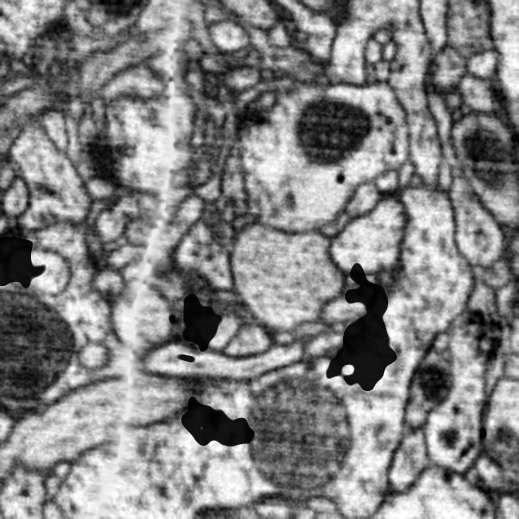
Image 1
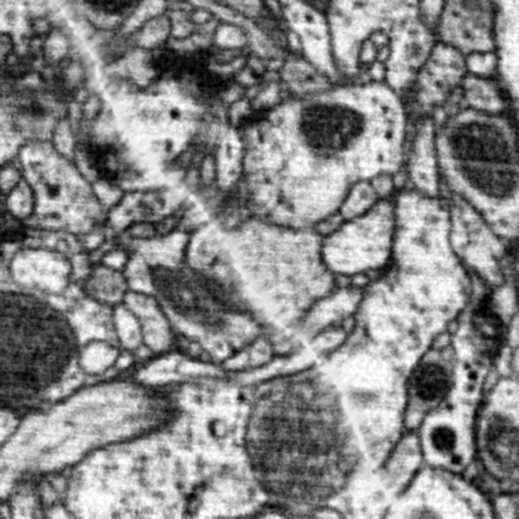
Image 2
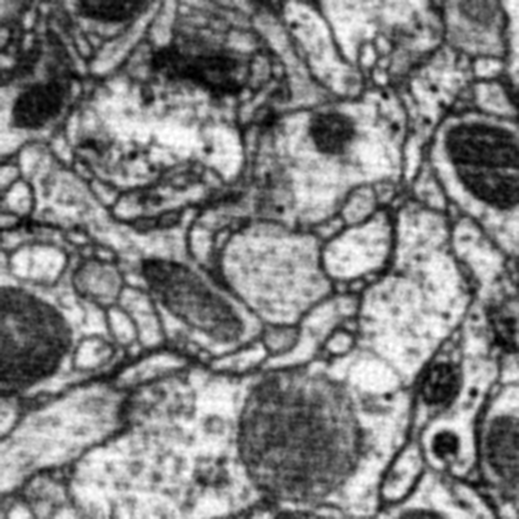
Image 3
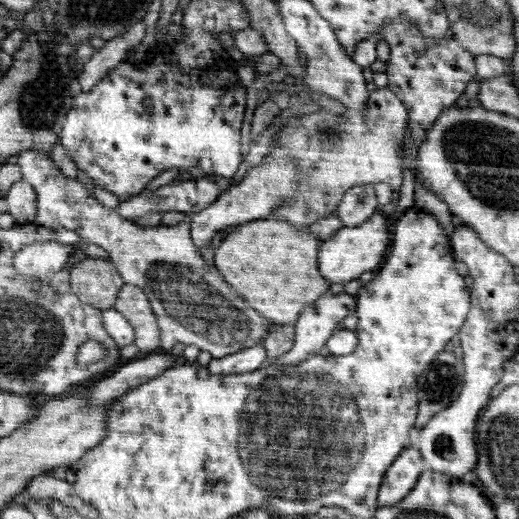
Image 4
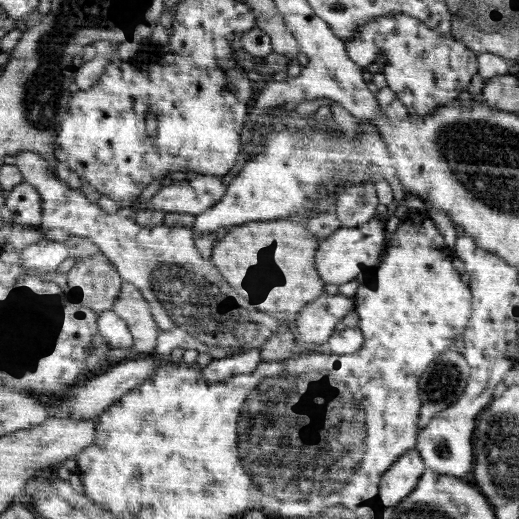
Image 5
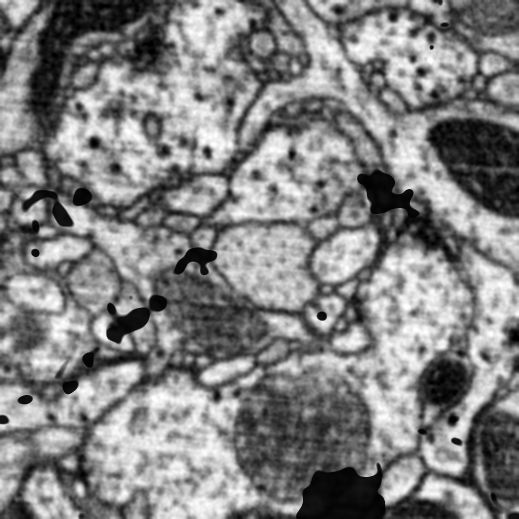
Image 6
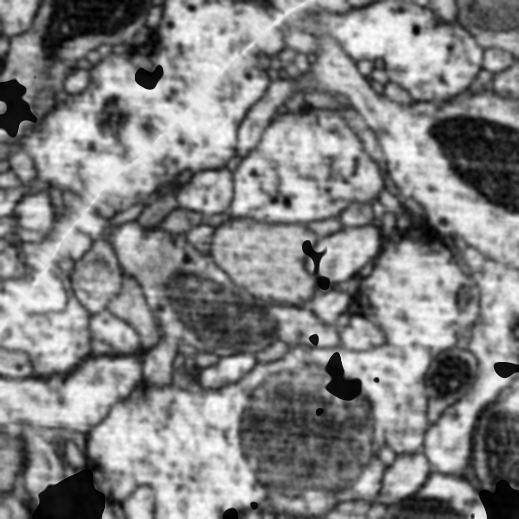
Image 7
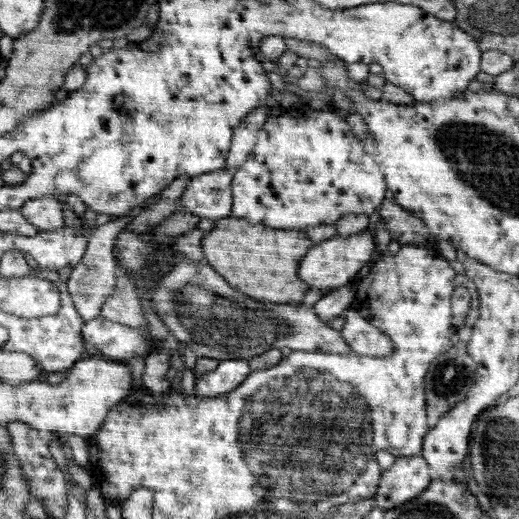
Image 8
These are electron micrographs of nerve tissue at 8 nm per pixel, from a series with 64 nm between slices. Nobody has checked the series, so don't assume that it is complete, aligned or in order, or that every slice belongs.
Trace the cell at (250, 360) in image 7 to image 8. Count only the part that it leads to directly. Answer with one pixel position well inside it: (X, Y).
(229, 375)

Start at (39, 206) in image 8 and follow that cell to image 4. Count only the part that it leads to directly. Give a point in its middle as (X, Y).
(22, 202)

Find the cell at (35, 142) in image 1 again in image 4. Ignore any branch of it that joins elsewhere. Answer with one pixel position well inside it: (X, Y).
(195, 306)

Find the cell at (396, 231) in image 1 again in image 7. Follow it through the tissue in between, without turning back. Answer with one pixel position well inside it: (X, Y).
(340, 256)

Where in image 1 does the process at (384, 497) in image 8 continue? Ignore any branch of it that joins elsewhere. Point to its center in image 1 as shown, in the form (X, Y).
(413, 460)

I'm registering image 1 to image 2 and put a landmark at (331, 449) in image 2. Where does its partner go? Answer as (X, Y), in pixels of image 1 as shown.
(329, 440)

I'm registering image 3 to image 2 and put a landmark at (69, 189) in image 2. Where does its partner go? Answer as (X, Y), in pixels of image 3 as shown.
(66, 184)

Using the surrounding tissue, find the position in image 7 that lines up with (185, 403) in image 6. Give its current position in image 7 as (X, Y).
(188, 399)

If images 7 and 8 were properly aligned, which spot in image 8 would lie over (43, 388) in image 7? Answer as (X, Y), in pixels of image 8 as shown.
(40, 392)

